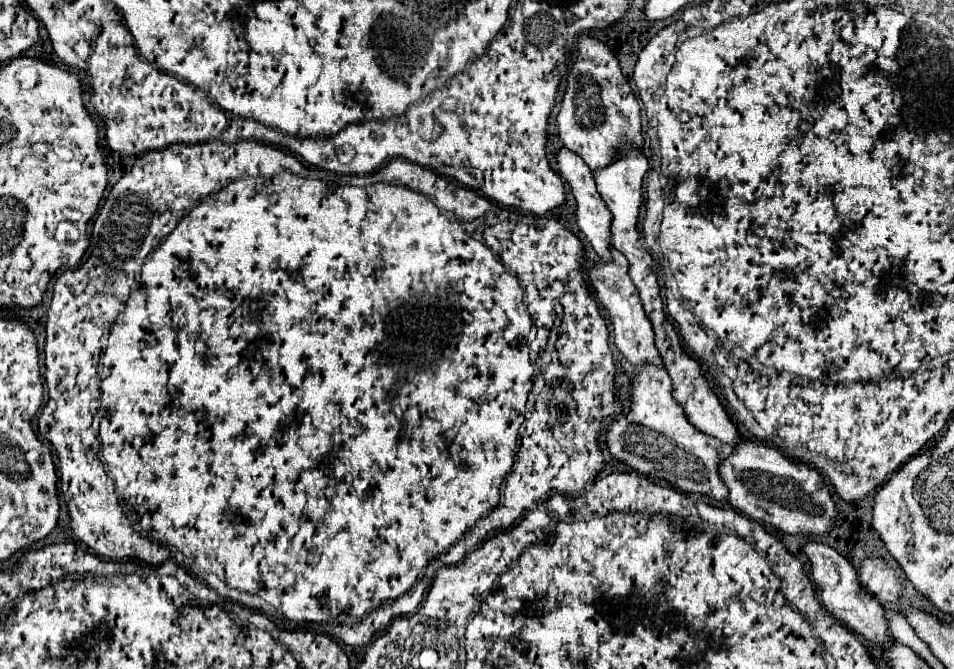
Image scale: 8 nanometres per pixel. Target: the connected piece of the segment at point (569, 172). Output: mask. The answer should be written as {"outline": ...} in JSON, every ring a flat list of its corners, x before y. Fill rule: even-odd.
{"outline":[[566,146,558,148,554,152,554,158,556,158,556,164,558,164,558,174,562,180,568,182,574,198,576,198,576,220,578,220,578,228,586,234,586,238,590,240,592,248,596,250,596,254,600,258,610,258,610,252,608,252,608,240,610,240,610,220,612,220,612,214,608,210,608,206,604,204,602,196,598,194,596,190,596,182,592,178,592,170,590,166,576,154,570,154,570,150]]}

